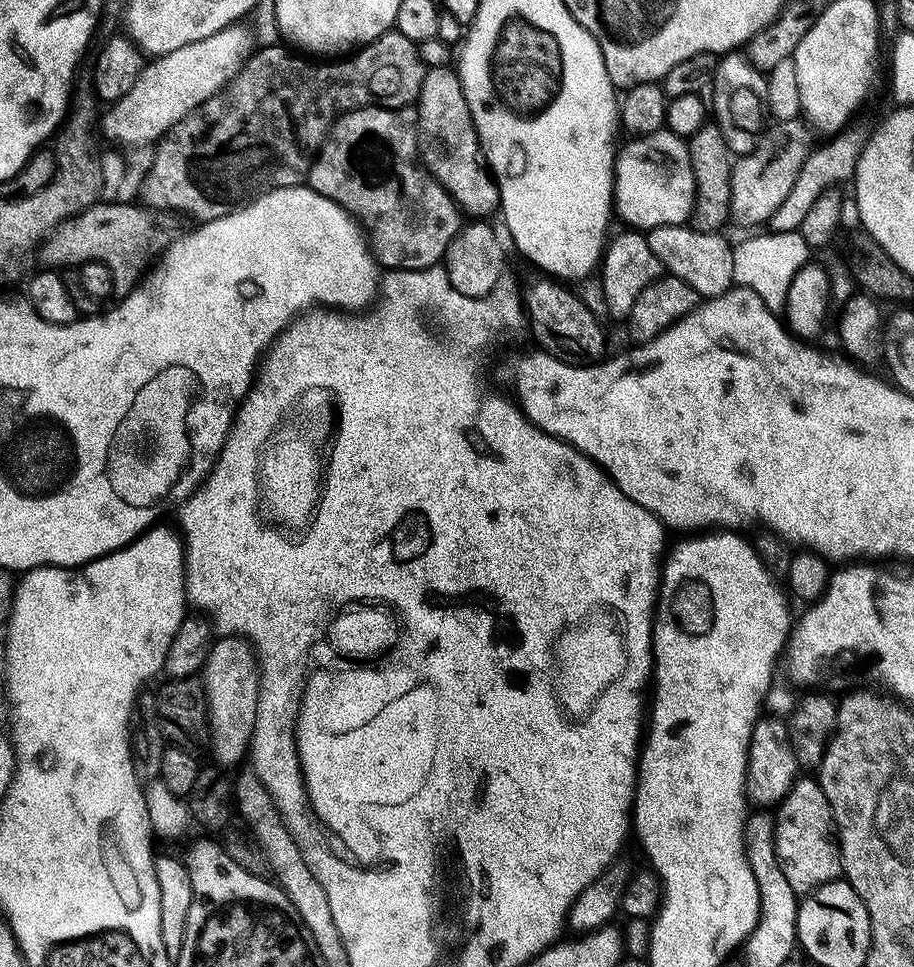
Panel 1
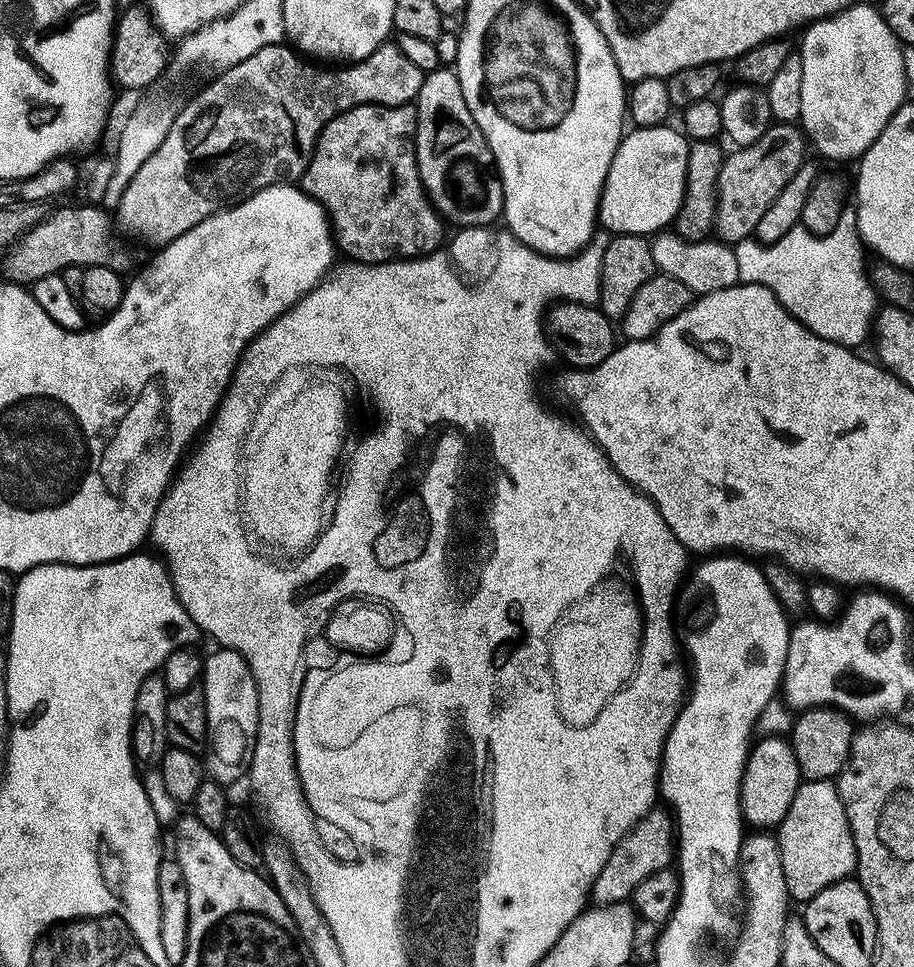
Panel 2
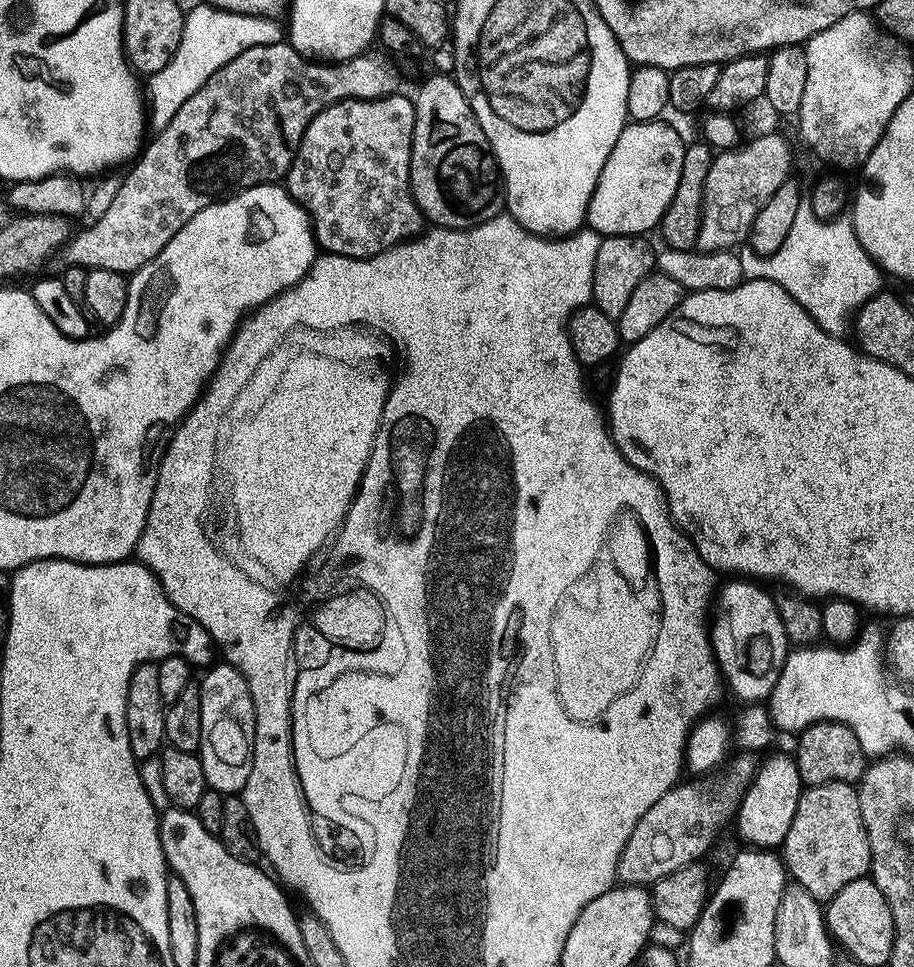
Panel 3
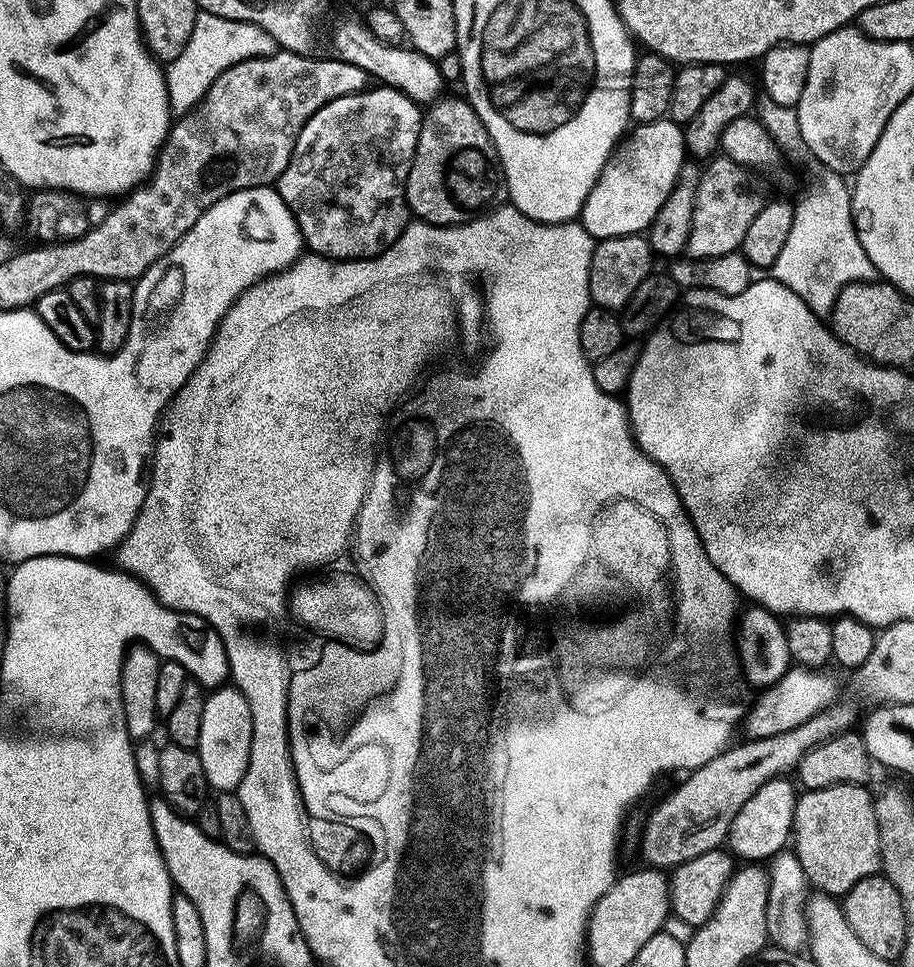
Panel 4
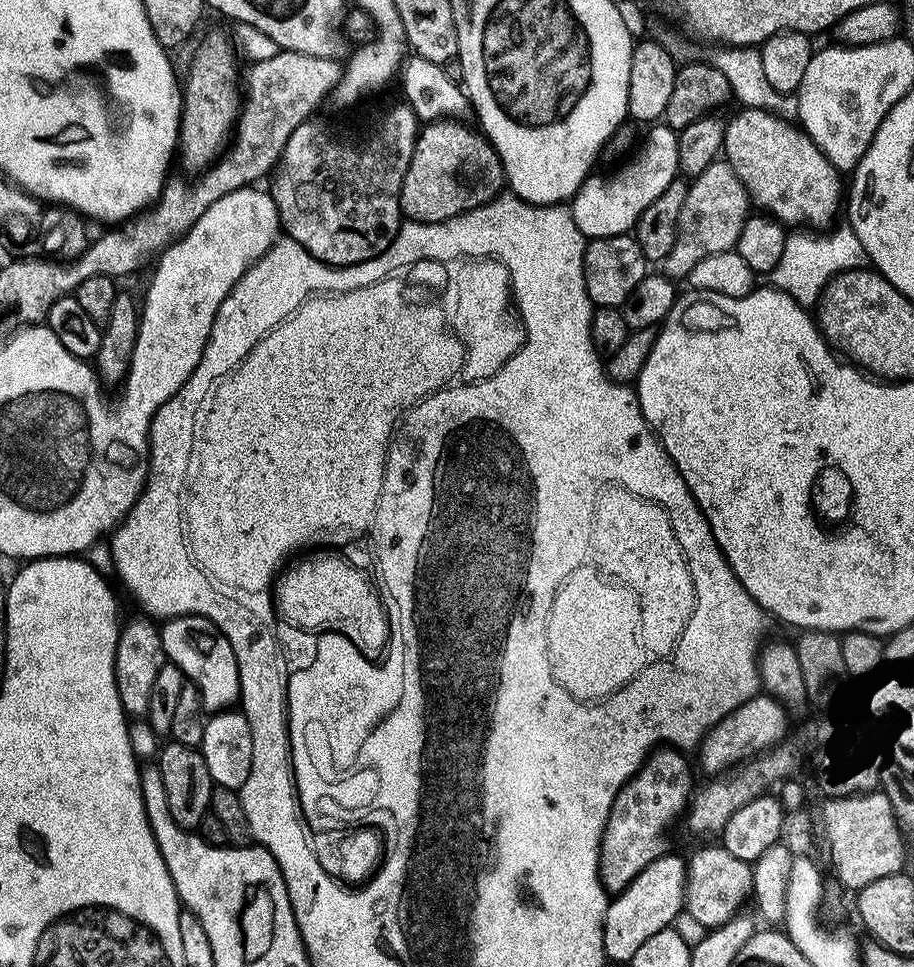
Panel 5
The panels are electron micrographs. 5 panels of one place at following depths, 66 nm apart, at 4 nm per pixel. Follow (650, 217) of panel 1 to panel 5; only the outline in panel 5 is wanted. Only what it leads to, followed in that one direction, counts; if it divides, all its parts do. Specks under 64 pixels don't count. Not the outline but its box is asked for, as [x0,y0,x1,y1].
[570,122,680,238]

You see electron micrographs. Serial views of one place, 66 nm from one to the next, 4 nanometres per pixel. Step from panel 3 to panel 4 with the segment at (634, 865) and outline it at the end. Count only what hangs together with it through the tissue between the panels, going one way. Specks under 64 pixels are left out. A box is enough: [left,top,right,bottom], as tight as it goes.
[640,702,855,870]

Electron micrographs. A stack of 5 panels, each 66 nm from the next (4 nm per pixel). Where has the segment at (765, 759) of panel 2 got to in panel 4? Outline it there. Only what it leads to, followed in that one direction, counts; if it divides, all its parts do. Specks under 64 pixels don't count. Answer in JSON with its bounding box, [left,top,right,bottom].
[726,778,798,862]

